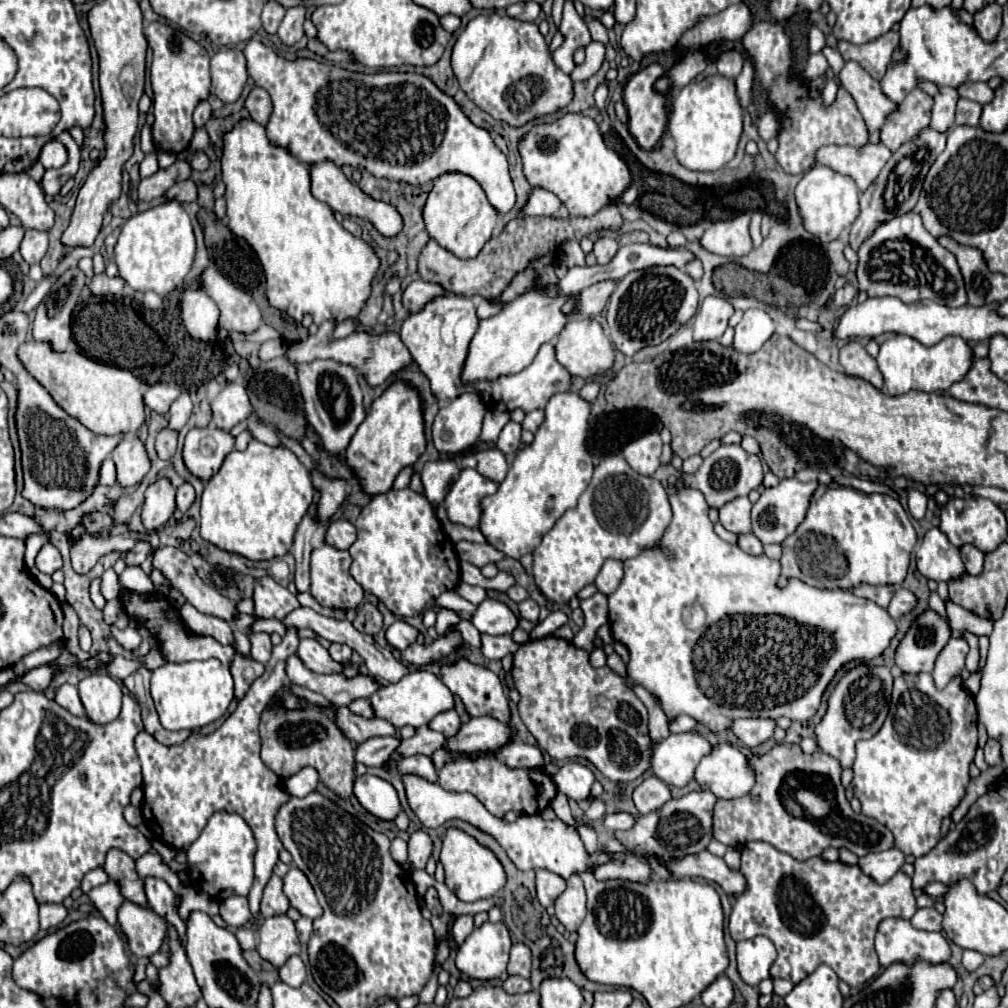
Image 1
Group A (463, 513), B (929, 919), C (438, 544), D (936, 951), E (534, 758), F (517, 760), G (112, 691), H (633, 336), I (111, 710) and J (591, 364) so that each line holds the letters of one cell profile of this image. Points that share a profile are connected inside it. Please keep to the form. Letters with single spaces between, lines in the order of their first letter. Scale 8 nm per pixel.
A
B
C
D
E F
G I
H
J

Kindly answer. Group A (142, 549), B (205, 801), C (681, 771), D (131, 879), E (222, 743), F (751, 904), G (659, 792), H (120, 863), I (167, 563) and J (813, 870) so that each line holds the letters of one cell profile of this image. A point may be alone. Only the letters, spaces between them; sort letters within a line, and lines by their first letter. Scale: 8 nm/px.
A
B E
C
D H
F J
G
I

